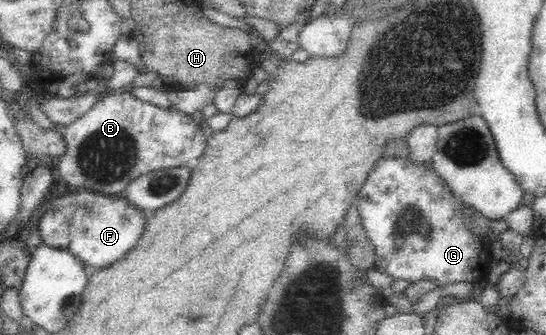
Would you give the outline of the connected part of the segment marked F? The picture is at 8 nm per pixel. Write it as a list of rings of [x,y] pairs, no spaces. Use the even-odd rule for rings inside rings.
[[[91,190],[48,200],[42,212],[38,222],[41,241],[70,250],[82,264],[96,270],[108,268],[135,247],[149,215],[122,195],[105,195]]]

